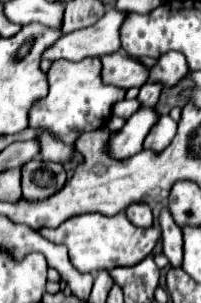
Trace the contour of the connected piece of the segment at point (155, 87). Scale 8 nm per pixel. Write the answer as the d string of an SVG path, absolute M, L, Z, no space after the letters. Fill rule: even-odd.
M146 84L140 88L138 100L142 102L142 106L156 106L160 92L162 92L162 84Z

